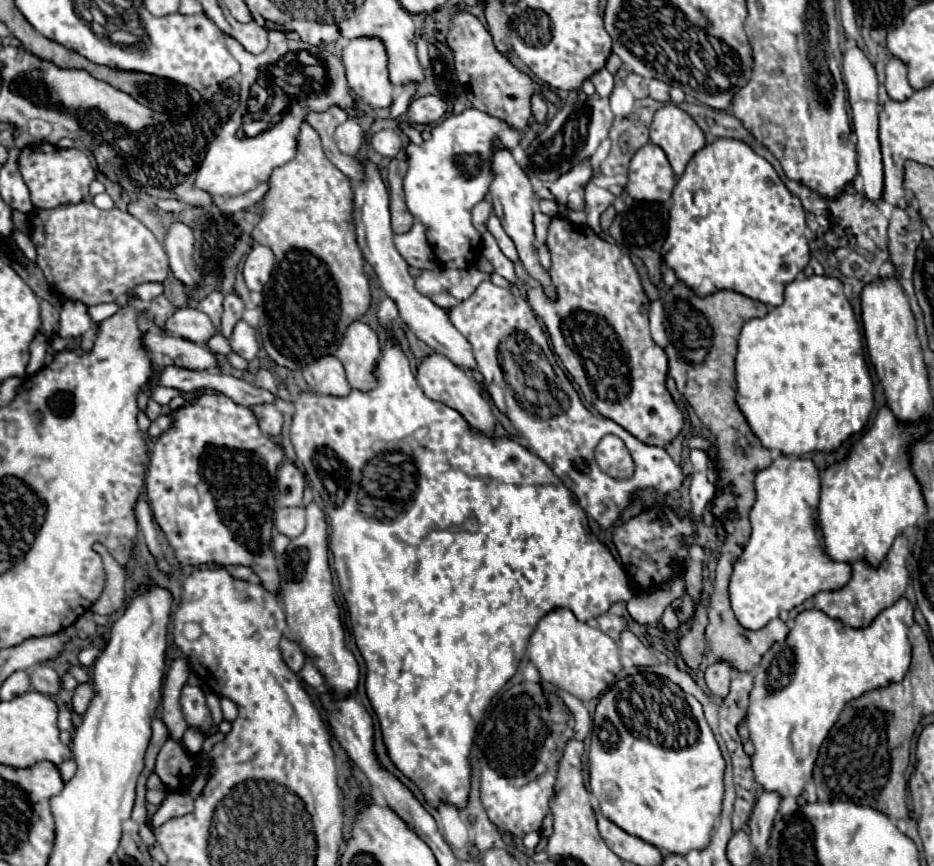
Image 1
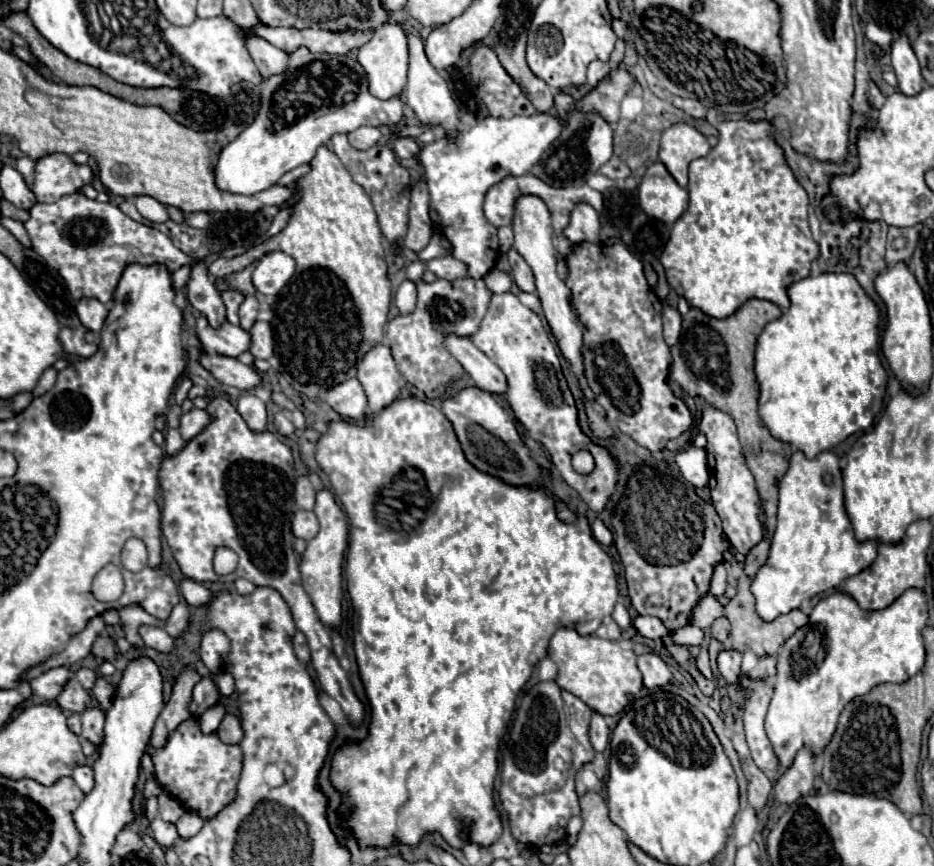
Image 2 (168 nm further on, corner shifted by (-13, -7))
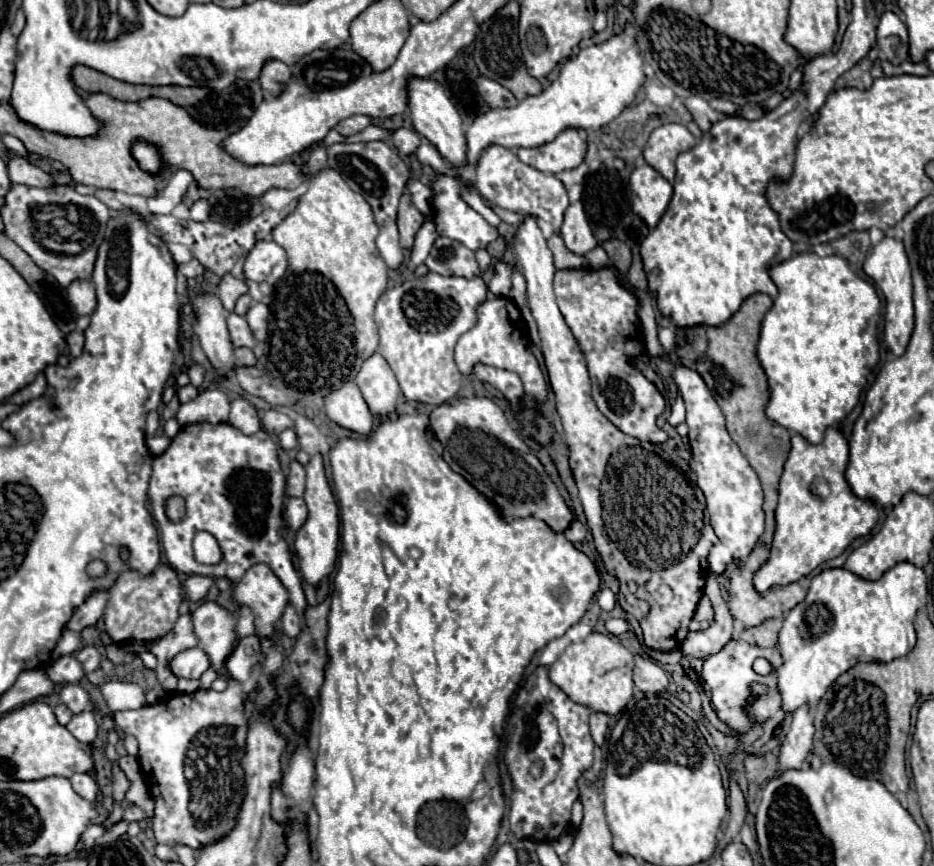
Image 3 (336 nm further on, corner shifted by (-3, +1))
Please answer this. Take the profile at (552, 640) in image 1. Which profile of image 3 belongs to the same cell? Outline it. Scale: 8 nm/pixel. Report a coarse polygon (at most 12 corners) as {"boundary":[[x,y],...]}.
{"boundary":[[611,635],[571,643],[549,679],[579,705],[617,715],[633,653]]}

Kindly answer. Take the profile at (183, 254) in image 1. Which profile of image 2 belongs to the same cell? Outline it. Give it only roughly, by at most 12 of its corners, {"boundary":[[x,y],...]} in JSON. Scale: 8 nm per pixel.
{"boundary":[[193,263],[187,299],[213,329],[227,321],[225,303],[207,277]]}

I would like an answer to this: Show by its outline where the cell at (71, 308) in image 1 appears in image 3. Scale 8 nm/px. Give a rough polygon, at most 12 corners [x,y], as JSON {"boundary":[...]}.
{"boundary":[[73,281],[67,287],[77,315],[91,315],[97,307],[91,281]]}

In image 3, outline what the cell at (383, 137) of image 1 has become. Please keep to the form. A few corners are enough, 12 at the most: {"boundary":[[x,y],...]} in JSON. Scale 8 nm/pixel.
{"boundary":[[403,129],[391,141],[401,155],[411,155],[419,147],[419,135]]}

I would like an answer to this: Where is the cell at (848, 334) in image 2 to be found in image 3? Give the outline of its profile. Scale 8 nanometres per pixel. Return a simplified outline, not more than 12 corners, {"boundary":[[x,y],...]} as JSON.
{"boundary":[[797,253],[757,359],[771,421],[819,443],[879,361],[875,287]]}

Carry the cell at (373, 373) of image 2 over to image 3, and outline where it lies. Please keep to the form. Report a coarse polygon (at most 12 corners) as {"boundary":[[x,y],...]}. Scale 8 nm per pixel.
{"boundary":[[381,353],[355,377],[373,415],[395,411],[401,389]]}

